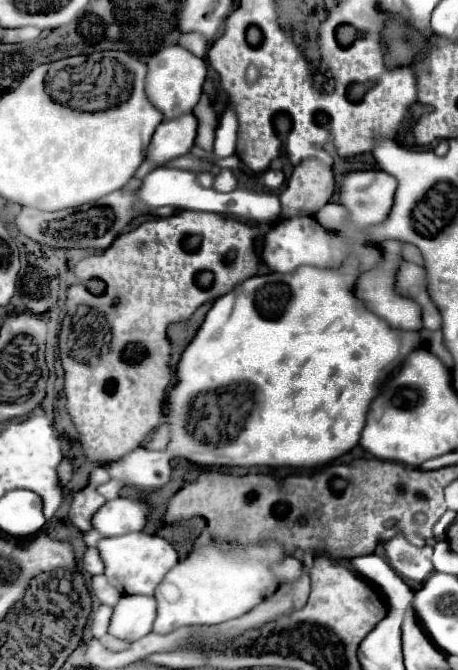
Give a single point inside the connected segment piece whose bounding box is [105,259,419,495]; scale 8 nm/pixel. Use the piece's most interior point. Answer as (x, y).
(315, 355)

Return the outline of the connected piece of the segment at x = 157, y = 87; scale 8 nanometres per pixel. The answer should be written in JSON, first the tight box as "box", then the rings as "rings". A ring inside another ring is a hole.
{"box":[145,45,207,121],"rings":[[[171,45],[153,53],[147,61],[147,67],[149,69],[147,69],[147,79],[145,79],[145,93],[151,105],[163,113],[165,121],[191,113],[201,97],[201,87],[207,75],[205,61],[195,57],[187,49],[181,49],[179,45]]]}

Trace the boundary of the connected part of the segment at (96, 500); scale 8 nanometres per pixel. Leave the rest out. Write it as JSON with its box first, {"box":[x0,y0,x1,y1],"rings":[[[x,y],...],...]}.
{"box":[69,487,105,531],"rings":[[[85,487],[77,491],[71,499],[69,505],[69,521],[79,529],[79,531],[89,531],[91,525],[91,515],[105,503],[105,497],[101,497],[93,487]]]}

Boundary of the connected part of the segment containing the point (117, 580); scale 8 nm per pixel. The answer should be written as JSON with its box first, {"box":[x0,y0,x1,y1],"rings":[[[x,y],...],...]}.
{"box":[97,531,179,595],"rings":[[[143,531],[101,539],[97,543],[97,551],[105,565],[103,575],[123,595],[153,595],[155,587],[163,581],[163,577],[179,561],[177,551],[171,547],[169,541],[165,541],[163,537],[157,537],[157,535],[147,535]]]}

